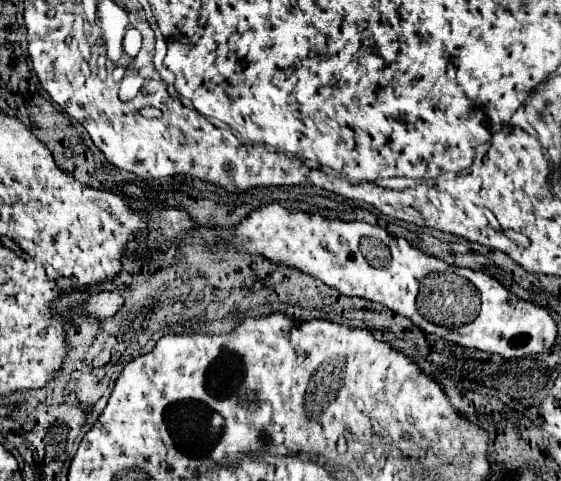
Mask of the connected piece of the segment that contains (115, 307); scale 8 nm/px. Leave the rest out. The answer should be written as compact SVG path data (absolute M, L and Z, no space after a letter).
M93 292L83 310L97 320L109 320L121 310L121 306L123 298L117 292Z

